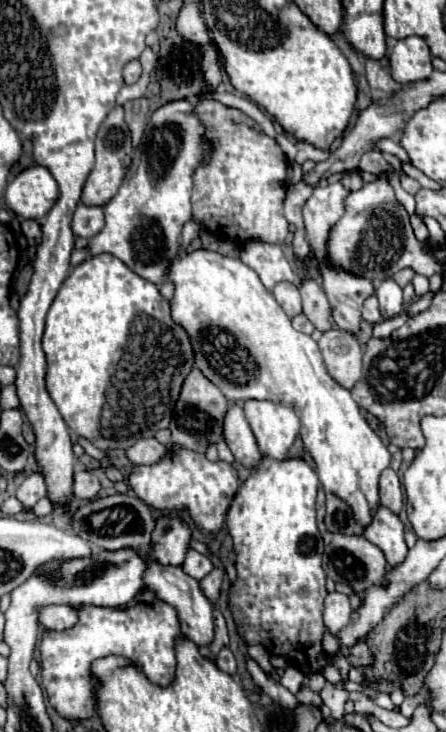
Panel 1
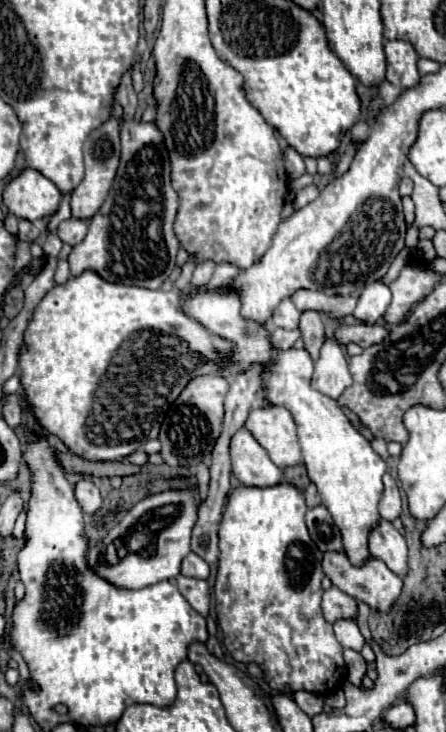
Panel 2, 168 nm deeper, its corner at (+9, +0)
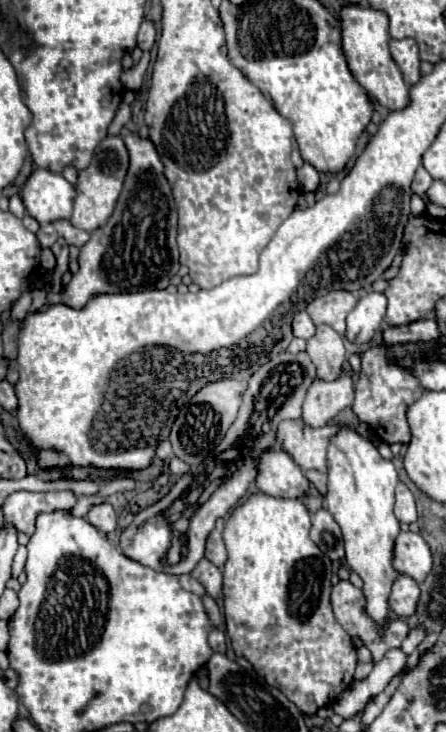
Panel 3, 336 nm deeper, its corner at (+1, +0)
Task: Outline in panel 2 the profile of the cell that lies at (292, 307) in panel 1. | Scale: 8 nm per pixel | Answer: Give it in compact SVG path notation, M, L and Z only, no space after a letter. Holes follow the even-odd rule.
M285 298L285 300L281 300L281 304L275 308L275 312L273 312L273 316L271 316L271 322L273 322L275 326L293 330L293 328L299 326L299 314L301 314L301 312L295 308L295 304L293 304L289 298Z

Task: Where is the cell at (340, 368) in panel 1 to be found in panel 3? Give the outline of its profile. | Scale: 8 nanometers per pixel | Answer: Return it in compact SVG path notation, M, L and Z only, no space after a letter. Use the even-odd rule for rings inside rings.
M343 372L333 382L315 380L307 390L307 398L303 404L303 422L311 428L329 424L337 412L353 404L353 396L353 380L347 372Z

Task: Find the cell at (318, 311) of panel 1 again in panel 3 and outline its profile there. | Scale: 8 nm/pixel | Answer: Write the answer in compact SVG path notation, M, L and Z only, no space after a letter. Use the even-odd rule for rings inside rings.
M327 324L317 326L317 334L307 340L307 354L317 366L317 376L321 380L337 380L345 366L345 346L343 338Z

